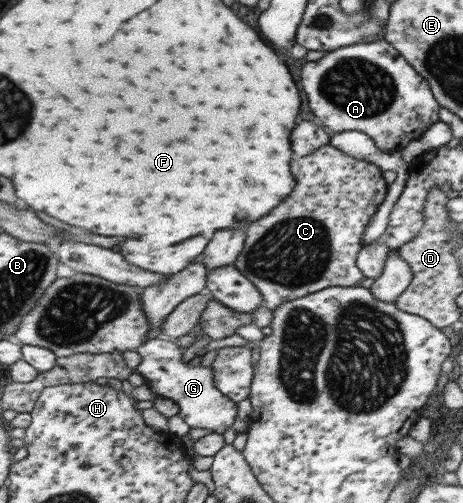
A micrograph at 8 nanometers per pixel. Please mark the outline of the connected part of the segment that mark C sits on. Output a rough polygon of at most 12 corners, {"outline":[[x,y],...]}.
{"outline":[[329,144],[234,264],[265,307],[364,279],[387,186]]}

